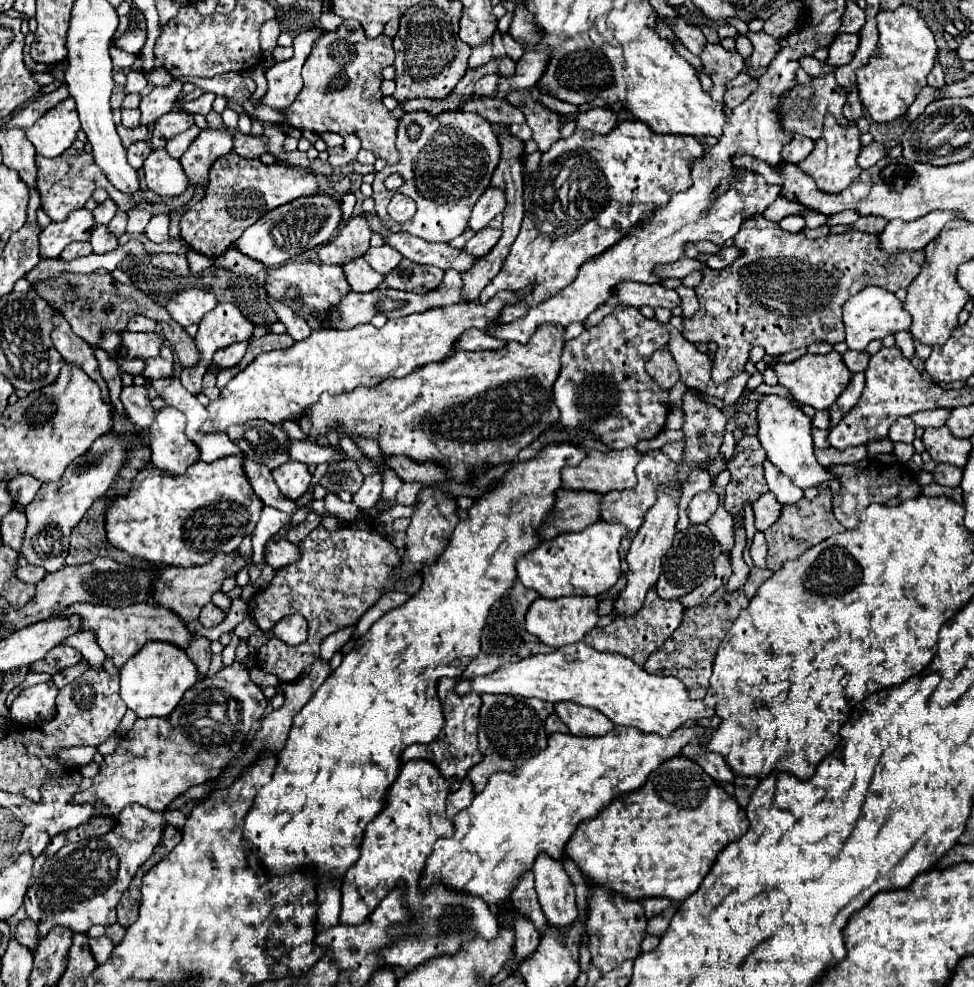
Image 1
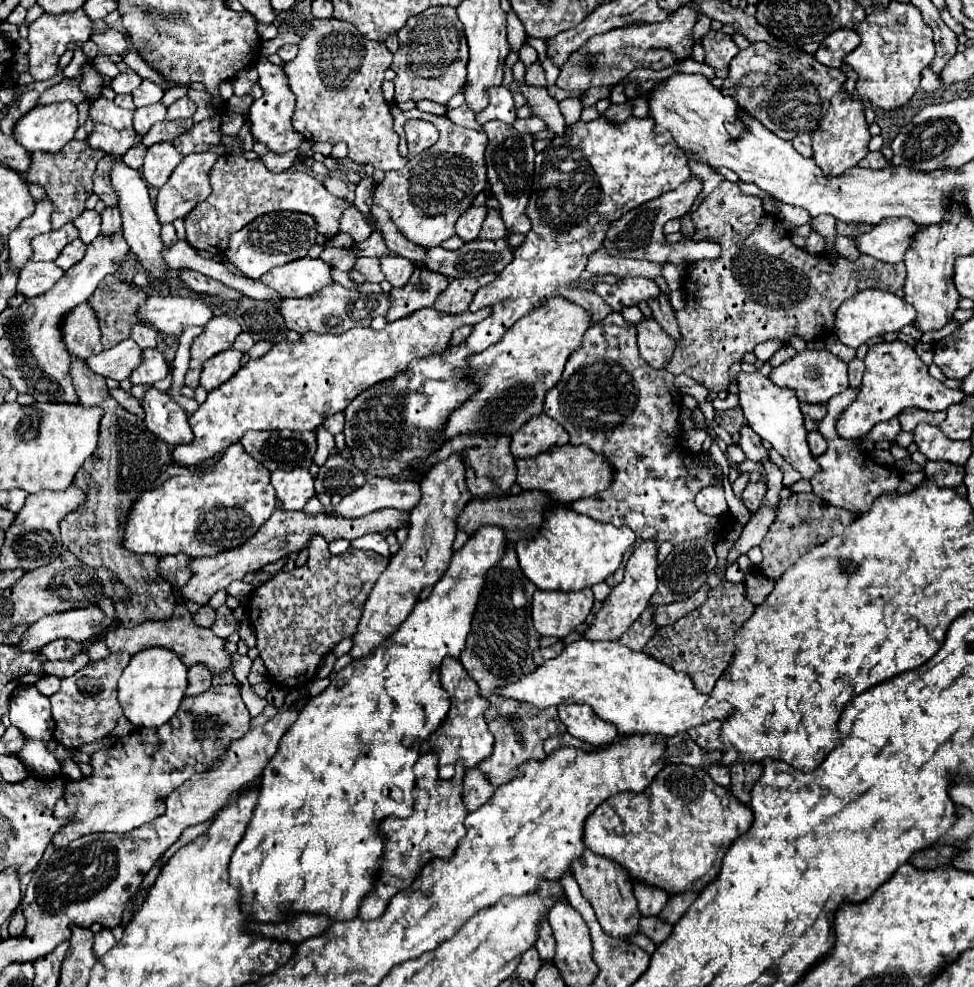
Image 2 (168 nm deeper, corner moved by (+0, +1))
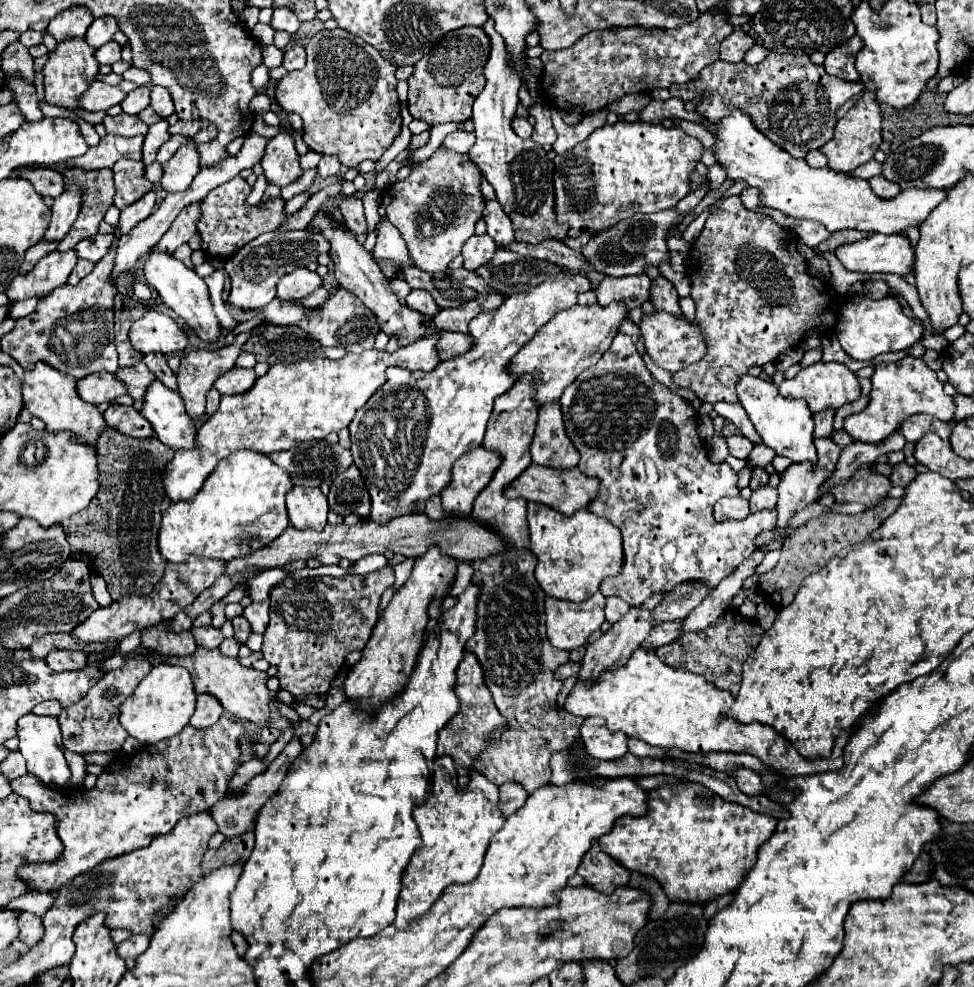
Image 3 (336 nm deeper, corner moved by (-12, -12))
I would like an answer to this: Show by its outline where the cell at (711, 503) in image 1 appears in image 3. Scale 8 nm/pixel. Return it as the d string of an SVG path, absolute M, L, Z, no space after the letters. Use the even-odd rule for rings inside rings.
M735 496L735 498L721 498L717 504L715 504L715 518L719 522L723 520L743 520L751 514L749 510L749 502L743 500L741 496Z

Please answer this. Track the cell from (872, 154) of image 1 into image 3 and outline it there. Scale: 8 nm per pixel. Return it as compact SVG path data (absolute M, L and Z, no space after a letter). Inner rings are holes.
M873 176L869 180L869 184L871 184L871 190L875 192L875 196L885 198L885 200L891 200L899 192L899 186L893 184L893 182L889 182L889 180L885 180L883 176Z

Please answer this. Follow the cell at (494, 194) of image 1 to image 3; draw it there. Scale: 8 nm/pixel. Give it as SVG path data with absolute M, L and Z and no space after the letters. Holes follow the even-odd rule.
M471 236L463 246L463 268L469 272L475 272L479 266L487 264L493 258L493 252L497 250L491 236Z

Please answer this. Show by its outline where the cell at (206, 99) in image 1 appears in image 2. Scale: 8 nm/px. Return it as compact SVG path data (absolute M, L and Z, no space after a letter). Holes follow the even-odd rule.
M181 97L177 99L173 105L169 105L167 109L167 119L185 119L191 117L195 113L195 103L189 97Z

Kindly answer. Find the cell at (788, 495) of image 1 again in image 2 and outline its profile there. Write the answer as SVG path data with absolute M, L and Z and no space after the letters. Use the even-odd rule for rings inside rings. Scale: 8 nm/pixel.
M747 425L741 429L741 441L739 441L739 445L745 451L745 457L751 459L751 461L761 463L761 461L765 461L769 457L769 451L761 445L761 439Z

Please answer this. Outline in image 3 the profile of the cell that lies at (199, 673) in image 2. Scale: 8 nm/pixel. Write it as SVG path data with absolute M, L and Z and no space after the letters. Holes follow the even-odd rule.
M199 694L195 714L191 716L191 724L199 730L205 730L205 728L211 728L221 718L221 714L223 714L223 708L217 698L209 694Z

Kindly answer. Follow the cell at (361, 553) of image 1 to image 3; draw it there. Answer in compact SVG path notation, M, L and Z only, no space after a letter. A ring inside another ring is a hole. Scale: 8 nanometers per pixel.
M385 566L367 576L343 576L343 592L339 586L329 586L323 578L285 578L281 584L275 584L269 590L269 626L263 634L263 658L269 666L277 668L277 678L281 682L281 690L297 694L327 694L331 688L331 680L337 676L345 658L353 650L365 648L373 626L377 624L377 608L381 594L393 586L393 568Z

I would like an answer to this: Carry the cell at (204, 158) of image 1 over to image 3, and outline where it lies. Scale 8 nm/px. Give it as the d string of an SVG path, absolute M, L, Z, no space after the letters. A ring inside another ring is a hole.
M199 204L183 208L183 212L175 218L171 228L165 232L165 236L155 244L155 248L165 254L173 254L175 248L187 244L189 238L197 234L197 216L199 216Z

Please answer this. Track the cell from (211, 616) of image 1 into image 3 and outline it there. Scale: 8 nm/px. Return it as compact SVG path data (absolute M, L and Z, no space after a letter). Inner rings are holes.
M193 626L189 632L193 634L197 646L203 646L203 648L209 648L209 650L211 648L219 648L219 644L223 642L221 630L213 628L213 626L201 626L201 628Z

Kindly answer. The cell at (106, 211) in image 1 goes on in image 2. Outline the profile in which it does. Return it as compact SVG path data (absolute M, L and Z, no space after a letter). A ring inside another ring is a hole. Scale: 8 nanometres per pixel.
M83 211L75 221L73 225L79 229L79 237L85 241L85 243L91 243L97 235L99 235L99 227L101 227L101 215L97 211Z

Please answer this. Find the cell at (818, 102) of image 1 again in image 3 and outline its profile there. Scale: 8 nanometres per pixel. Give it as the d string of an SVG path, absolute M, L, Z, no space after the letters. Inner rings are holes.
M771 52L757 66L717 60L705 66L697 78L685 84L673 84L669 92L683 102L703 96L695 110L709 122L719 122L723 116L737 108L745 112L753 120L753 126L769 140L773 140L773 144L781 146L793 158L805 158L809 150L821 148L833 138L837 108L855 94L863 92L863 84L861 80L847 82L837 76L829 76L823 66L813 64L809 56Z

